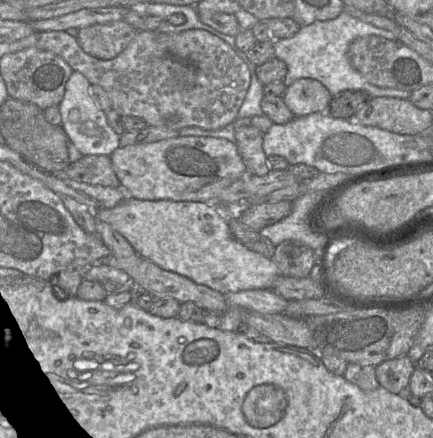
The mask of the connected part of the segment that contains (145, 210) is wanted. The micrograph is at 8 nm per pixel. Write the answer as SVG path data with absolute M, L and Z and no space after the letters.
M126 197L113 208L92 209L95 218L108 223L119 232L143 258L160 268L185 276L197 284L206 285L222 294L255 289L271 289L274 281L281 275L272 259L254 252L231 234L227 217L217 208L217 203L140 200Z

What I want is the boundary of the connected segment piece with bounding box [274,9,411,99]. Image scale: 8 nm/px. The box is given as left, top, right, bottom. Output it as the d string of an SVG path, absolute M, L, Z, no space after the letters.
M344 11L334 19L315 21L300 27L292 37L274 40L275 57L287 65L287 75L283 81L286 87L300 78L312 78L320 81L332 96L344 90L364 90L372 97L400 97L409 99L411 92L394 88L381 88L369 83L350 63L348 49L359 37L377 35L396 41L395 34L389 30L366 23L349 12Z

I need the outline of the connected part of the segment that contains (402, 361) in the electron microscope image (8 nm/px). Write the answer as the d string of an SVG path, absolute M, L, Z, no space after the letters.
M405 355L380 363L375 367L375 375L380 386L393 394L399 394L408 387L414 370L414 361Z

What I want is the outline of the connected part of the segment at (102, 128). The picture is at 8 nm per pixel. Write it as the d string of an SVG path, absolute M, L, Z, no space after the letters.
M73 71L65 85L65 92L59 104L61 126L71 143L83 155L110 156L120 147L118 135L107 123L105 112L97 106L89 94L90 83L78 71Z

